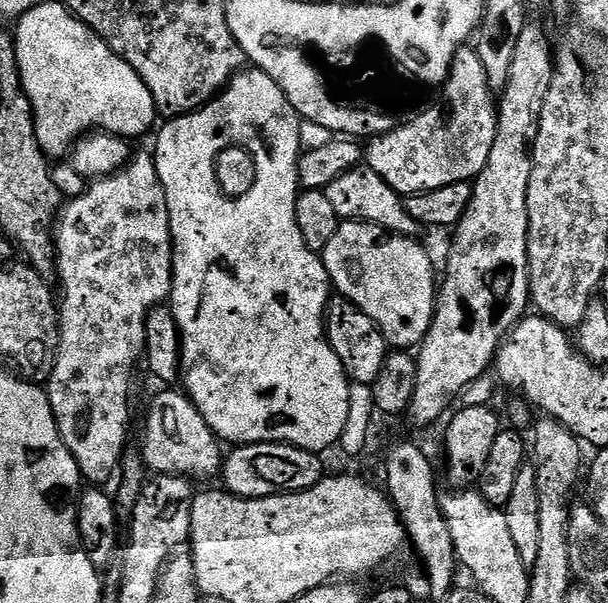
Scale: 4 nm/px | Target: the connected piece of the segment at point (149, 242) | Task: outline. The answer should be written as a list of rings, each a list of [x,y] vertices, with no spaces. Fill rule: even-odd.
[[[136,152],[123,169],[113,175],[92,180],[83,192],[70,198],[59,211],[53,226],[55,235],[55,268],[57,270],[57,293],[59,306],[59,352],[51,376],[45,382],[47,398],[53,407],[55,422],[65,447],[73,455],[79,468],[80,478],[95,487],[103,487],[107,480],[116,476],[127,445],[127,424],[131,421],[131,384],[135,381],[135,368],[140,368],[147,348],[145,347],[145,319],[154,305],[164,304],[171,296],[171,220],[165,191],[157,175],[154,156],[150,152]]]

